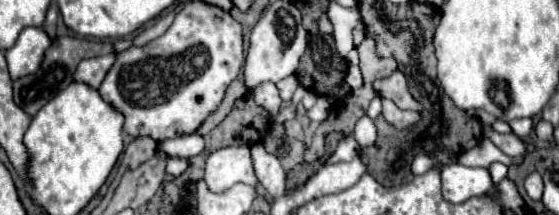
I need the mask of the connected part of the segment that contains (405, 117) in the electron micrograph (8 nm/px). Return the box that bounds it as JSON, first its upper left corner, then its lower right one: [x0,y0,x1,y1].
[382,100,420,130]

